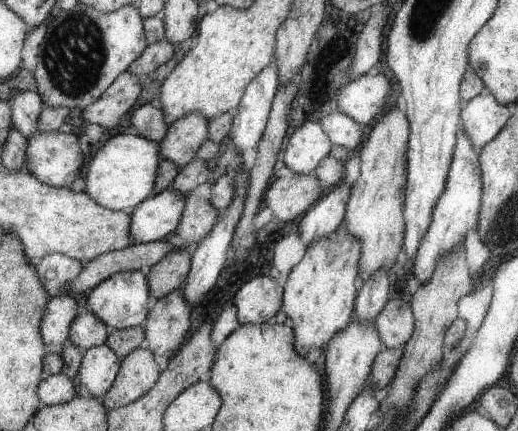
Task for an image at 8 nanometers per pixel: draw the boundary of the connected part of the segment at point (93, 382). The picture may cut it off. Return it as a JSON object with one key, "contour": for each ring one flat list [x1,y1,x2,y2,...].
{"contour":[[106,343,84,351,78,372,81,385,89,390,91,396,105,398,118,378,121,365,121,358]]}

